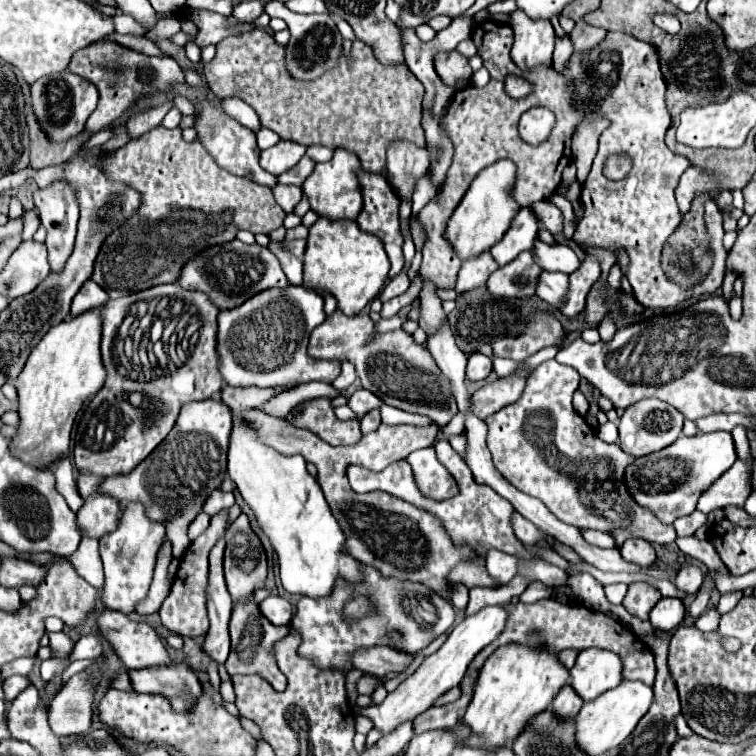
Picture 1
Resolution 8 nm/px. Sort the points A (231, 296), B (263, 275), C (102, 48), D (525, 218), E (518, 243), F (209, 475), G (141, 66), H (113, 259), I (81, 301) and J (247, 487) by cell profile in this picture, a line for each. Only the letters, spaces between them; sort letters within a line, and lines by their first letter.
A B
C G
D E
F
H
I
J

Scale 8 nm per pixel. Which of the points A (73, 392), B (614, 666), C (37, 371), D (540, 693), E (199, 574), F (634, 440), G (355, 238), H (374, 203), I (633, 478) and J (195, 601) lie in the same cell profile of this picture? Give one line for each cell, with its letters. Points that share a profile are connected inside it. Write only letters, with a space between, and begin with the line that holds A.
A C
B
D
E J
F
G
H
I

